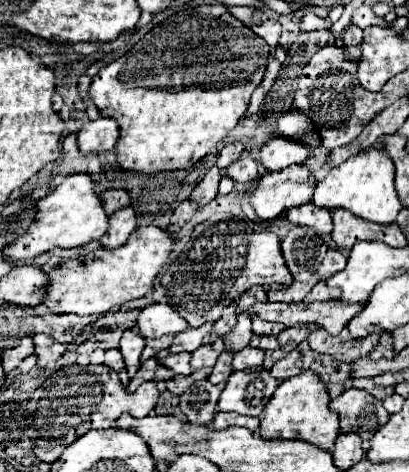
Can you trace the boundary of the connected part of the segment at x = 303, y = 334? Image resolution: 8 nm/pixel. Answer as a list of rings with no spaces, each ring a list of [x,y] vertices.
[[[300,325],[300,327],[290,327],[290,329],[284,329],[280,335],[278,335],[278,343],[280,345],[286,345],[288,341],[296,341],[296,343],[302,343],[308,339],[308,335],[312,333],[312,325]]]

